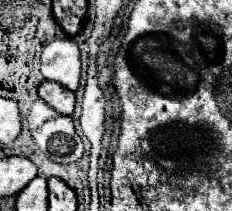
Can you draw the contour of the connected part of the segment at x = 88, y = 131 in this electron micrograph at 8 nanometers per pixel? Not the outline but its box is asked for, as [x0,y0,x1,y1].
[80,71,104,187]

